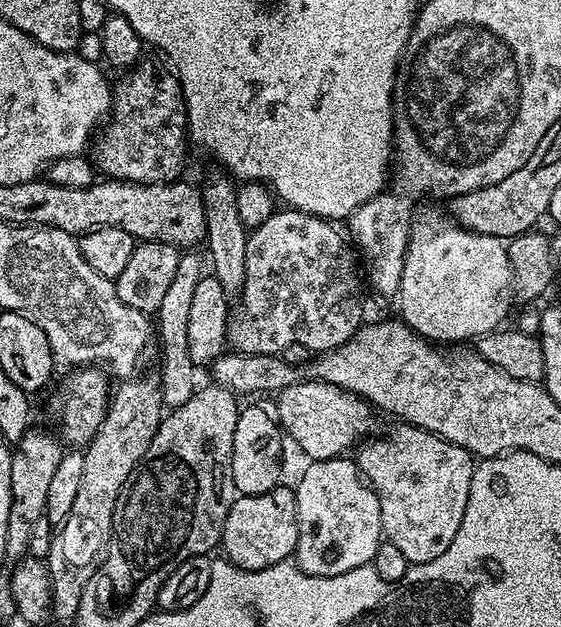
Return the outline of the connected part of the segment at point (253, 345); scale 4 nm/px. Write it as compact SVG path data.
M282 208L273 212L270 218L264 220L259 227L249 233L246 246L246 278L240 295L240 310L237 315L235 313L229 319L227 328L227 343L229 345L234 344L235 348L233 349L237 353L255 356L279 355L292 344L302 344L302 346L320 354L346 343L363 325L362 290L364 291L364 286L360 264L351 243L342 232L340 234L335 228L337 227L331 221L323 220L318 216L308 215L296 209Z

